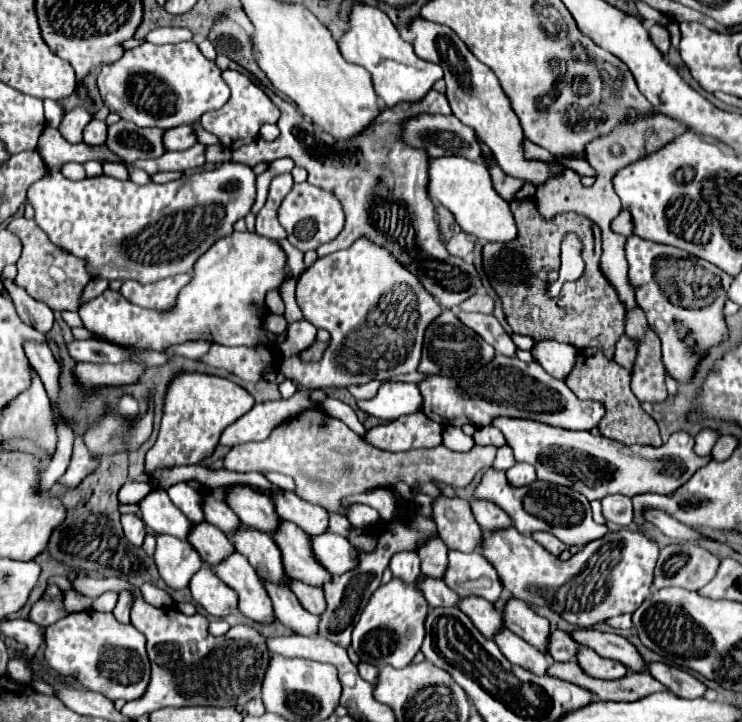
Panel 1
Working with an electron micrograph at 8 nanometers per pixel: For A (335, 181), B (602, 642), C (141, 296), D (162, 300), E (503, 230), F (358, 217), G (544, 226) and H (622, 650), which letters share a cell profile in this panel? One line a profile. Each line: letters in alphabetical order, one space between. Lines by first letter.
A F
B H
C D
E
G

